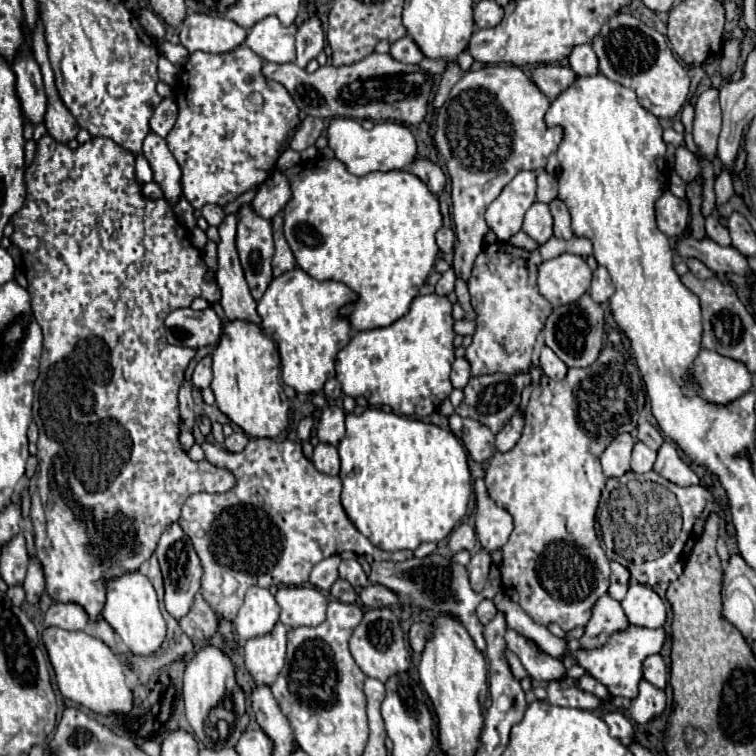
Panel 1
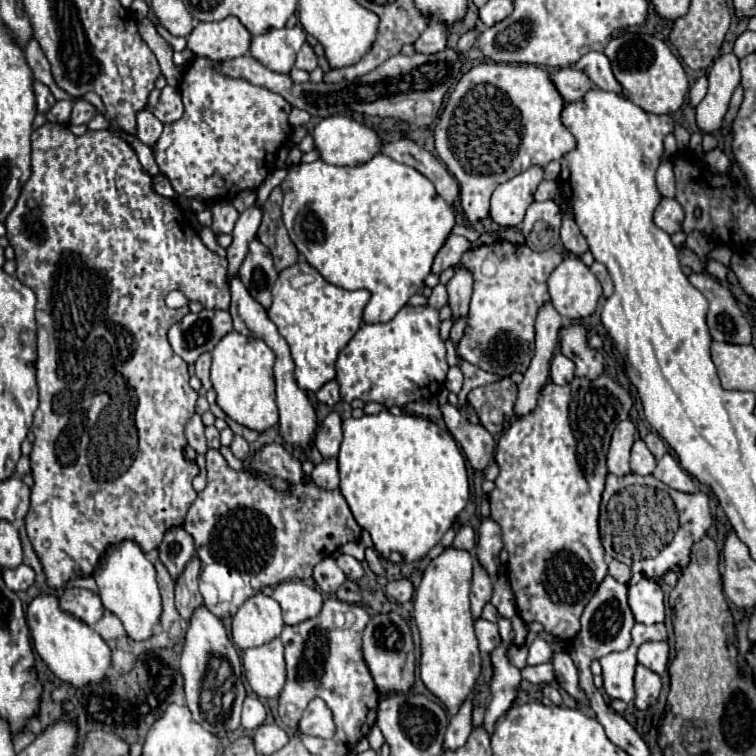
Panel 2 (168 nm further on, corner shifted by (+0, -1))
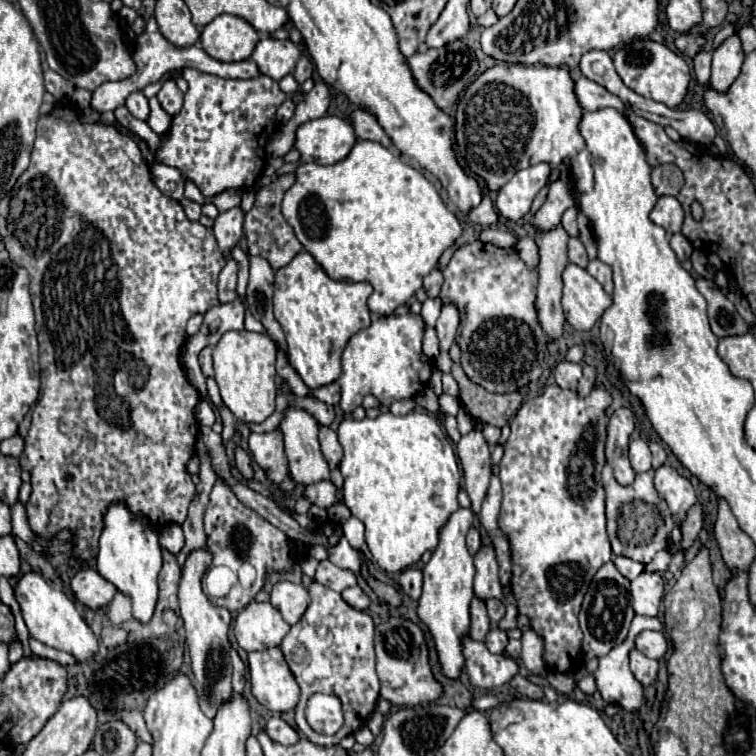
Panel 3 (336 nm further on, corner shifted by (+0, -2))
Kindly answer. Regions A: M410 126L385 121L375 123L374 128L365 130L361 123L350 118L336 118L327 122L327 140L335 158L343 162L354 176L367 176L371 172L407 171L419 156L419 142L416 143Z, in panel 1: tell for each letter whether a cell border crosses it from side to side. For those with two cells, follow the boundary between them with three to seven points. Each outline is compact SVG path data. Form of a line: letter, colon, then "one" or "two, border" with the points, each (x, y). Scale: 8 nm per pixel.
A: one

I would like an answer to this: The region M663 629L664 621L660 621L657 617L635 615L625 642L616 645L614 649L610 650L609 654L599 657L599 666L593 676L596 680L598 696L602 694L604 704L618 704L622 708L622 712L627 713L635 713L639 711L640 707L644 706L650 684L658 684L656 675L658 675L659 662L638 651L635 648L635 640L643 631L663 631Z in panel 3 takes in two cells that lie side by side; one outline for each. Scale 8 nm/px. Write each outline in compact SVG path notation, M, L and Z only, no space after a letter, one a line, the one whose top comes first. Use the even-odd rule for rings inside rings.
M635 615L632 619L629 628L628 636L625 642L616 645L614 649L610 650L609 654L599 657L598 669L593 673L597 685L598 696L602 694L604 704L612 703L618 704L622 708L622 712L635 713L639 711L640 707L644 706L647 690L644 686L636 680L632 671L630 671L630 651L635 648L635 640L641 632L663 631L664 621L660 621L657 617L642 617L642 615Z
M636 648L630 651L630 671L632 671L636 680L638 680L647 691L650 690L650 684L658 684L656 679L659 670L658 663L656 660L644 656L644 654Z

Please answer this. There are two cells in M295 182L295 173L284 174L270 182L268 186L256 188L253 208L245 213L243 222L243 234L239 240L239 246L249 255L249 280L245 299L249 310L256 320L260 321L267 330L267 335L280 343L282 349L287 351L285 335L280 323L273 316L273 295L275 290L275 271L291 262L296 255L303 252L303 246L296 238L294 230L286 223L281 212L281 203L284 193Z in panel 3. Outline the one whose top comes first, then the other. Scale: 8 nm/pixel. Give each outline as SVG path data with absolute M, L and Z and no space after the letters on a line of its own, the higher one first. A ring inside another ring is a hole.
M287 173L270 182L268 186L256 188L253 208L248 213L245 213L243 234L239 240L239 246L248 255L257 255L266 258L274 271L288 265L296 255L303 252L302 244L296 238L294 230L291 230L291 227L286 223L286 219L281 212L284 193L290 189L294 182L295 173Z
M249 255L249 280L245 299L249 310L256 320L267 330L267 335L280 343L287 351L285 335L280 323L273 316L273 295L275 290L275 271L266 258Z

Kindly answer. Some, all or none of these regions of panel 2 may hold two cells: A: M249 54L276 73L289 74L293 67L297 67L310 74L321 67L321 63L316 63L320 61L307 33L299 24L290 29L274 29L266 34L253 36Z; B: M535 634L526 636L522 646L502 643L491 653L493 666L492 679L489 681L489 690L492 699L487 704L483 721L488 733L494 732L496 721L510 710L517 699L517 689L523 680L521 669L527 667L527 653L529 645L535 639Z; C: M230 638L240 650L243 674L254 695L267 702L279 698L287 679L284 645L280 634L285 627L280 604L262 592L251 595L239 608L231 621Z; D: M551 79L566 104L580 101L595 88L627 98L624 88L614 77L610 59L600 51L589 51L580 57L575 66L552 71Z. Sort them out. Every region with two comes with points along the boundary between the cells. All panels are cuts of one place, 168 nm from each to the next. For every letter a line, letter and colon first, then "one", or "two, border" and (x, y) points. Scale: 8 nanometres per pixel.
A: two, border (308, 41), (305, 41), (296, 53), (295, 66)
B: two, border (509, 644), (505, 655), (508, 661), (520, 670)
C: two, border (278, 638), (259, 645), (240, 651)
D: two, border (574, 67), (581, 70), (597, 87)

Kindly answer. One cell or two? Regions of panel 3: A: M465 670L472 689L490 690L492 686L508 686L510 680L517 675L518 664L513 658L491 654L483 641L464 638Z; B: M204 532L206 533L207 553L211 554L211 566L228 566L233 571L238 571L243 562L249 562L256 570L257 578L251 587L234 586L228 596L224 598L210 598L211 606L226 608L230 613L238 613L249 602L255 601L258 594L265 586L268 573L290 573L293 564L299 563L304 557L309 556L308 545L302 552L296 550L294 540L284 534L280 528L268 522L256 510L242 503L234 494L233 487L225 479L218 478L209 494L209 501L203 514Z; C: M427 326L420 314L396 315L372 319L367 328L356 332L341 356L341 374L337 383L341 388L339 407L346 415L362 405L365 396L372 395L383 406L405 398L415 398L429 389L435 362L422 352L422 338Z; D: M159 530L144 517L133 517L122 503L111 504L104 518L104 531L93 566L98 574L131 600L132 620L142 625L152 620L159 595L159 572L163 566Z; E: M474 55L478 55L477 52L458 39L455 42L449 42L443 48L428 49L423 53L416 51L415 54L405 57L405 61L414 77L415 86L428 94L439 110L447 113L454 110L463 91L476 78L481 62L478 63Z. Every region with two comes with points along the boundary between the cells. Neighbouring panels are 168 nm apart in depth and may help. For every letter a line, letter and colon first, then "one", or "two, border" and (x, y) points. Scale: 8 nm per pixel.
A: one
B: one
C: one
D: one
E: one

